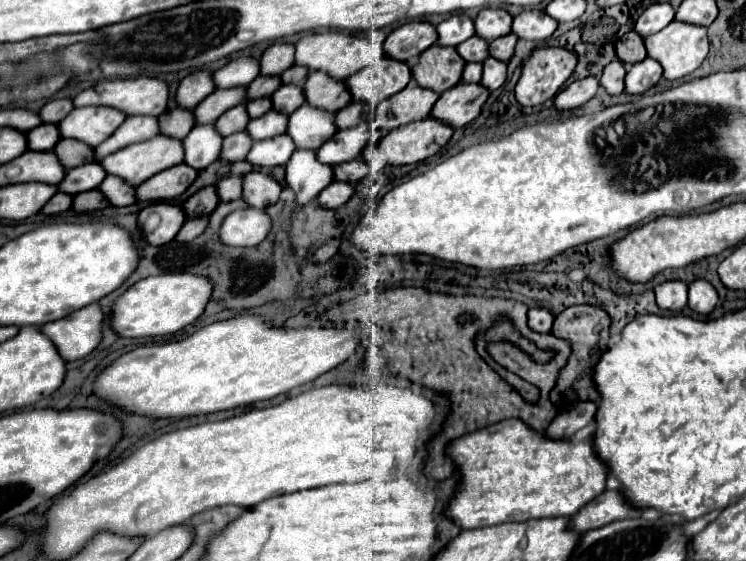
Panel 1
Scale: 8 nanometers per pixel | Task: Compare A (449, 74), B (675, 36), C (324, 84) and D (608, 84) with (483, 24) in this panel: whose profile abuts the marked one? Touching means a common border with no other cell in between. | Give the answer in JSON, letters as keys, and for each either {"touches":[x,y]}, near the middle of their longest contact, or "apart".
{"A":"apart","B":"apart","C":"apart","D":"apart"}

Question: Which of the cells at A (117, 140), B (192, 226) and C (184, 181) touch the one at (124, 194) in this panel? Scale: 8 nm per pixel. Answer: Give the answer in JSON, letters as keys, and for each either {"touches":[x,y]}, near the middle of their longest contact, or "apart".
{"A":"apart","B":"apart","C":{"touches":[135,194]}}

